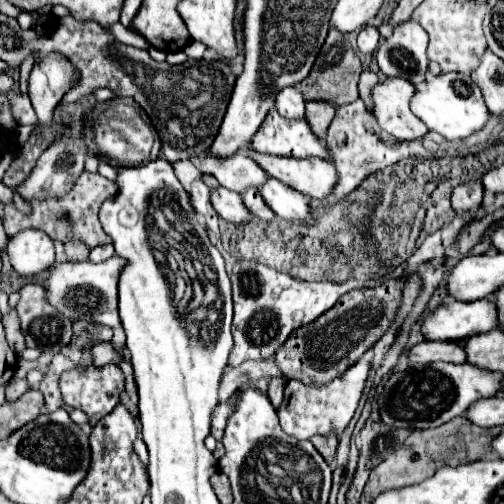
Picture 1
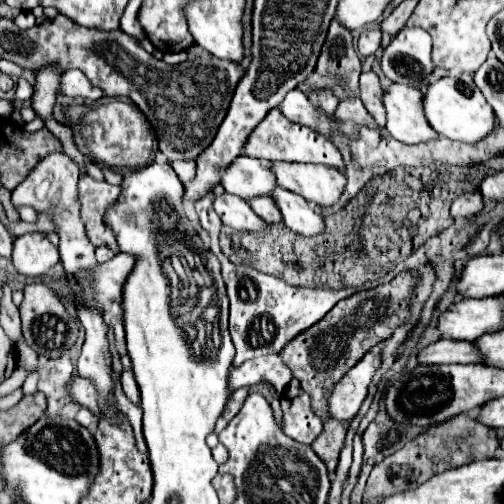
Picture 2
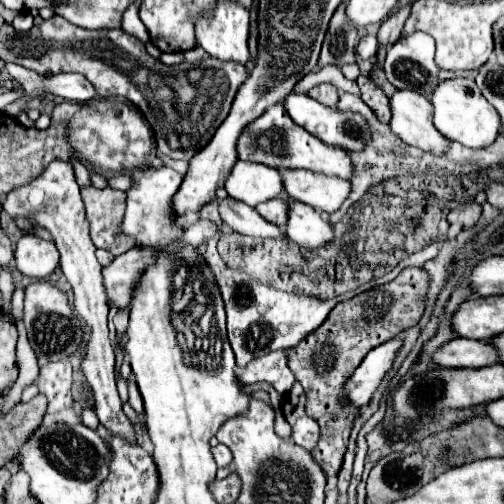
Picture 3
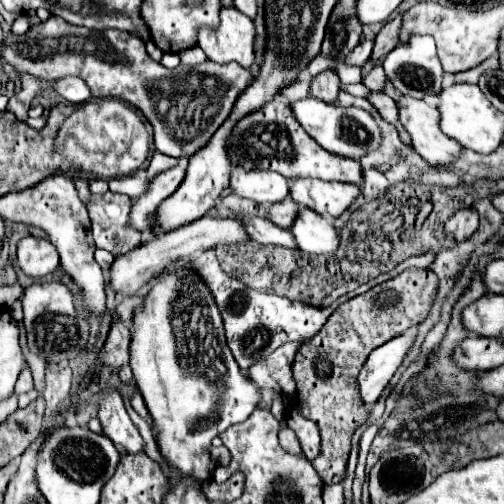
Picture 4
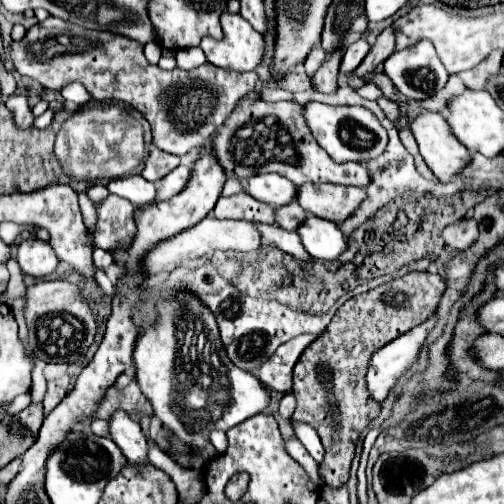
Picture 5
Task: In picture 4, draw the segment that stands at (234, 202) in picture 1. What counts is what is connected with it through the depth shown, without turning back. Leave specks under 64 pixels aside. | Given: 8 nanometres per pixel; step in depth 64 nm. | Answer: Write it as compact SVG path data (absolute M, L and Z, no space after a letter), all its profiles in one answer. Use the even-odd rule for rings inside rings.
M242 218L242 222L244 222L244 226L248 226L248 232L256 242L276 244L282 248L298 250L298 244L296 244L290 230L284 230L284 228L272 224L270 220L264 220L264 218Z

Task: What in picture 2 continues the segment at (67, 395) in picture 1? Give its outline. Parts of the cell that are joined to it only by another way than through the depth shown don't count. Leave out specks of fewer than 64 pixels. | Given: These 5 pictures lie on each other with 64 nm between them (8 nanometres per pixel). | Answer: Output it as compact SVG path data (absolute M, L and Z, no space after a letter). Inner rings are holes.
M74 378L70 382L70 396L84 408L90 408L96 416L100 416L100 412L96 412L96 388L92 388L92 384L88 384L88 380L84 378Z

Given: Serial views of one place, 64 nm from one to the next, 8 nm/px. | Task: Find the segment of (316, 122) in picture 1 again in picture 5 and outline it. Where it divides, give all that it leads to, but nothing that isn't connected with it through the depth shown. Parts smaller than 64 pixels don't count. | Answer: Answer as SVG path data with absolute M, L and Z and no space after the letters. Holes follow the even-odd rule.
M342 50L328 52L324 64L318 68L318 72L312 78L312 84L316 90L324 94L332 94L338 88L338 66L340 66L342 54L344 54Z

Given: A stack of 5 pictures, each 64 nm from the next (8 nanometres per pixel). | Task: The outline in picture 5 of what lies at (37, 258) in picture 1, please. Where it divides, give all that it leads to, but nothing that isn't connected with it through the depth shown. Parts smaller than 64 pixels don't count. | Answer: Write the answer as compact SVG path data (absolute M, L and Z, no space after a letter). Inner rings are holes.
M38 238L24 240L18 248L16 260L20 264L20 270L34 278L44 278L44 276L52 274L58 266L58 258L52 252L52 246Z

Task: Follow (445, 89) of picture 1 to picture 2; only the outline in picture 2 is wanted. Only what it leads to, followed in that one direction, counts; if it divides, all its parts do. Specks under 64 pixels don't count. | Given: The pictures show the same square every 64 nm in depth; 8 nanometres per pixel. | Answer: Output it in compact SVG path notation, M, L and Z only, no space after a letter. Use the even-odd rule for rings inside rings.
M450 74L430 84L428 92L424 94L424 114L426 114L428 124L432 124L432 128L440 136L446 136L458 142L466 142L466 144L480 142L496 126L494 110L482 96L478 86L474 84L472 74Z

